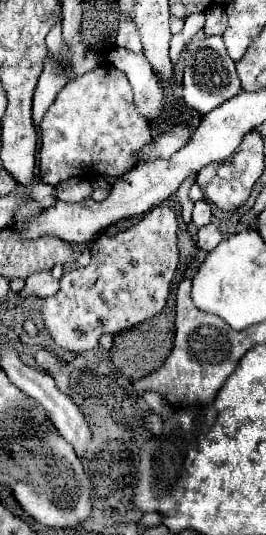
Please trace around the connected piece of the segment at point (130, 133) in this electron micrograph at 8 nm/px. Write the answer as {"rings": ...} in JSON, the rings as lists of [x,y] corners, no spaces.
{"rings":[[[102,65],[70,81],[46,111],[40,131],[40,179],[52,187],[70,177],[120,177],[136,165],[138,153],[152,143],[150,125],[132,101],[126,75],[112,65]]]}

